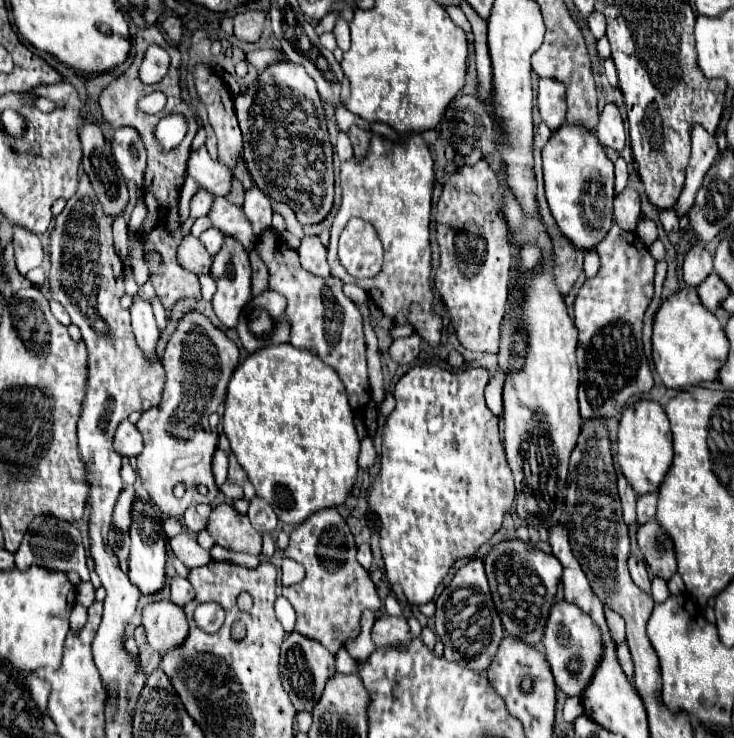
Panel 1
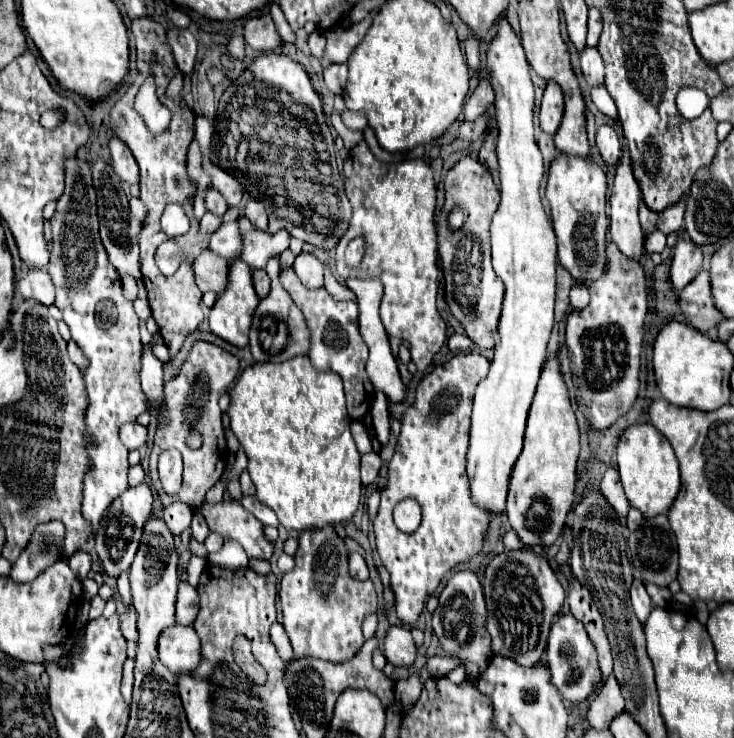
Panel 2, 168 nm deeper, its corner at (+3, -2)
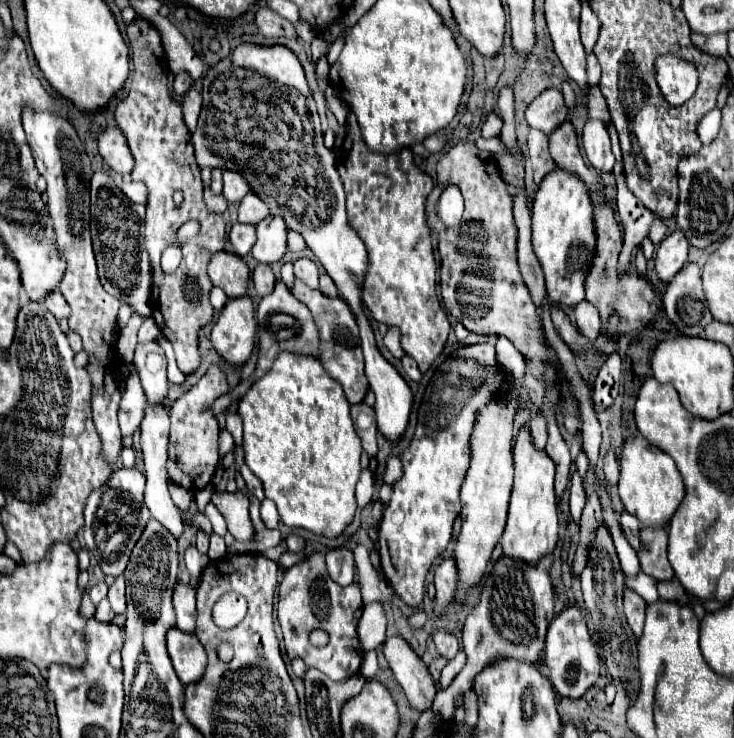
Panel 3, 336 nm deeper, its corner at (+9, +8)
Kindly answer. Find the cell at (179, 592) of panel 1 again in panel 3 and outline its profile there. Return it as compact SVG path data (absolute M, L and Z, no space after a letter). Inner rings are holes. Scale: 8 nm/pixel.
M178 584L174 590L174 610L176 610L176 628L186 634L196 634L196 590L190 586Z

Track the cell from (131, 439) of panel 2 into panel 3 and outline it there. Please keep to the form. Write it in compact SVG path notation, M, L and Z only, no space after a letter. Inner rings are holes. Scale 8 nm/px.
M130 374L128 380L124 382L120 410L118 410L122 436L132 436L140 428L144 410L146 410L146 396L144 396L140 378L138 374Z

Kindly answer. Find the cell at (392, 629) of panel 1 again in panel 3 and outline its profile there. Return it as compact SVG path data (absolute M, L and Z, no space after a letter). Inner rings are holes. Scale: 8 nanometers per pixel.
M386 638L382 644L382 654L394 672L398 684L404 688L412 708L420 712L430 710L438 688L438 682L428 672L426 664L414 654L410 644L402 638Z

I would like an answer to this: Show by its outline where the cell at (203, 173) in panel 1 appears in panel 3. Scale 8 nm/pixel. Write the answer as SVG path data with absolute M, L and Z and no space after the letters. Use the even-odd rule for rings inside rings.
M224 170L224 196L228 202L240 202L250 192L248 182L232 170Z

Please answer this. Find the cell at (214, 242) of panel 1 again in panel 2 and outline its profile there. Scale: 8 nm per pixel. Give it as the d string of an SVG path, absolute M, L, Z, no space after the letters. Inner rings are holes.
M234 222L222 224L216 232L212 232L210 236L210 250L226 260L230 258L238 258L238 250L240 250L240 232L238 226Z

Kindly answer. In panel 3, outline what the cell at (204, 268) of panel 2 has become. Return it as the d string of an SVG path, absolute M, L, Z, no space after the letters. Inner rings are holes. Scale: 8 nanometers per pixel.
M218 252L208 262L208 274L214 286L222 288L228 298L248 296L248 278L250 270L246 262L232 252Z

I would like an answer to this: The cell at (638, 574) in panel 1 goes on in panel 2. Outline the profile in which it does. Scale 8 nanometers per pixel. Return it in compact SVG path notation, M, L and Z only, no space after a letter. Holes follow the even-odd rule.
M634 578L632 580L632 588L630 588L630 600L632 600L632 606L634 606L634 612L638 616L638 620L644 624L650 610L652 610L652 602L650 602L650 596L644 588L644 582Z

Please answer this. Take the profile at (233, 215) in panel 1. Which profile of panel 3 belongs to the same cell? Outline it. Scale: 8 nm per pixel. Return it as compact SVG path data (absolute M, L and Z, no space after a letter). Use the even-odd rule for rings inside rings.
M266 216L262 222L256 224L258 242L252 248L252 256L262 264L280 262L286 254L286 224L280 216Z

